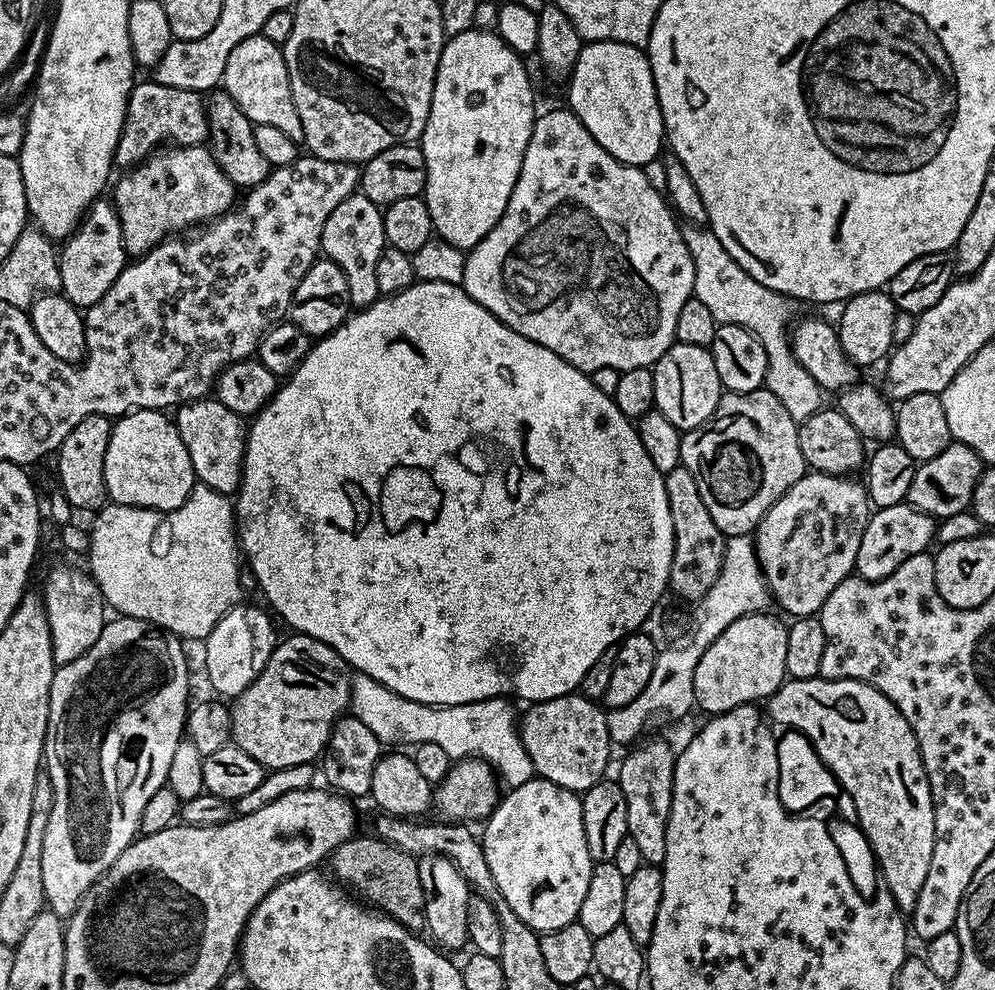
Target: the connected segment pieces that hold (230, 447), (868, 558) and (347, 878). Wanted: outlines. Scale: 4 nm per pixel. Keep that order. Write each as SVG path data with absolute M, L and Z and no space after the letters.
M205 398L179 405L174 412L174 423L178 434L182 434L182 442L186 442L186 454L190 454L197 481L225 494L235 493L240 486L240 466L244 462L246 424L242 417L234 414L234 410L226 410L220 400Z
M907 502L875 509L868 517L862 542L858 545L855 575L861 576L863 580L881 580L894 574L894 570L898 570L906 558L931 549L931 544L936 540L937 527L937 521L933 517Z
M375 834L360 835L353 835L352 839L342 842L342 846L332 851L331 875L342 882L345 889L355 893L365 905L375 906L385 916L398 921L403 928L423 929L424 895L422 878L418 878L417 857L398 850L393 844L377 838Z

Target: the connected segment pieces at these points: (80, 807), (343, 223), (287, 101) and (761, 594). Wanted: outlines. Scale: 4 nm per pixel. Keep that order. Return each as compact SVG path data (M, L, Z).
M117 615L116 620L109 619L105 623L102 634L98 634L98 642L82 654L82 658L74 658L74 662L57 667L54 678L50 682L50 718L44 739L43 767L50 782L54 786L54 810L50 810L50 823L46 825L46 839L42 842L42 886L47 911L58 914L62 918L73 916L82 898L114 866L118 854L126 850L132 841L137 839L142 822L142 810L146 810L146 802L158 794L158 790L168 783L170 762L174 758L174 750L178 750L178 742L185 735L186 721L190 707L190 675L188 676L188 656L184 653L185 641L157 624L139 620L133 616Z
M341 206L326 218L322 226L320 239L321 253L341 267L349 286L349 302L353 309L368 308L375 300L380 299L378 282L374 269L378 266L378 257L386 246L384 238L384 213L376 206L348 208Z
M262 34L246 38L246 42L238 42L238 46L234 46L234 51L230 54L230 59L226 61L222 88L223 91L230 94L230 98L234 98L234 102L238 102L242 114L246 114L246 118L251 120L253 125L275 126L277 130L282 130L282 134L288 135L291 140L303 141L302 118L298 118L298 110L294 106L290 78L281 45L270 42Z
M751 535L727 537L722 570L718 578L714 578L714 586L710 586L707 594L695 605L696 620L694 616L694 623L690 628L692 644L680 642L675 646L668 646L672 648L661 647L656 654L654 674L650 674L650 682L646 682L646 690L642 690L642 694L638 694L634 702L626 702L626 706L607 709L606 726L609 727L609 738L613 745L628 743L631 745L641 735L639 732L655 716L668 715L672 720L680 720L688 711L693 711L696 708L694 670L697 669L702 654L706 653L707 647L732 622L742 618L743 615L765 611L769 607L767 604L770 604L770 593L756 557L753 537Z

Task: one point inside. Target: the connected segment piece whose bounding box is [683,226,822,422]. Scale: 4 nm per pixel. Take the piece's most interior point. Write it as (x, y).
(730, 294)

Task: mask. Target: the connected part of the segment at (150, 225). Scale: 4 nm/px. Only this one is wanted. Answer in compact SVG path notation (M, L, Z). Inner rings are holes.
M199 144L157 150L123 175L120 181L115 181L116 193L110 196L110 200L122 222L124 251L132 258L143 256L154 245L185 230L207 224L238 200L236 185L226 178L211 151Z

